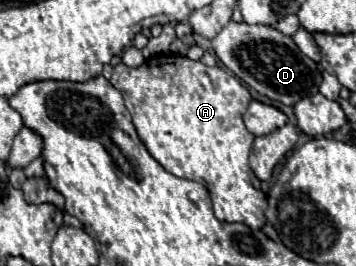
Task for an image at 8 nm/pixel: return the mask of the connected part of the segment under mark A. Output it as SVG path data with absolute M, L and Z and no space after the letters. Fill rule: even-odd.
M164 54L146 60L138 68L114 66L110 82L122 92L138 136L164 170L204 184L220 222L238 222L262 230L266 224L266 196L248 166L254 136L242 122L252 96L234 74L222 66L210 68L186 56Z

